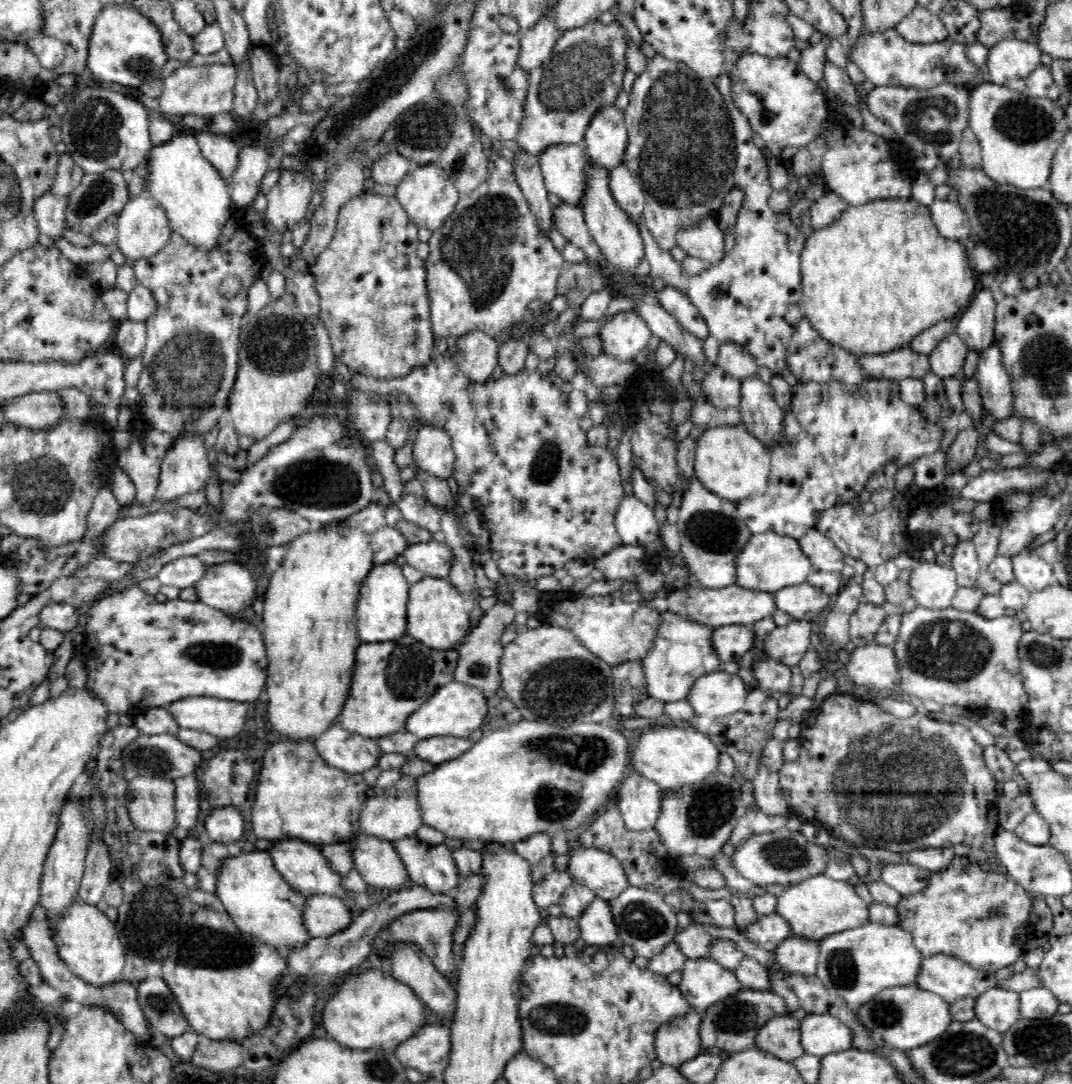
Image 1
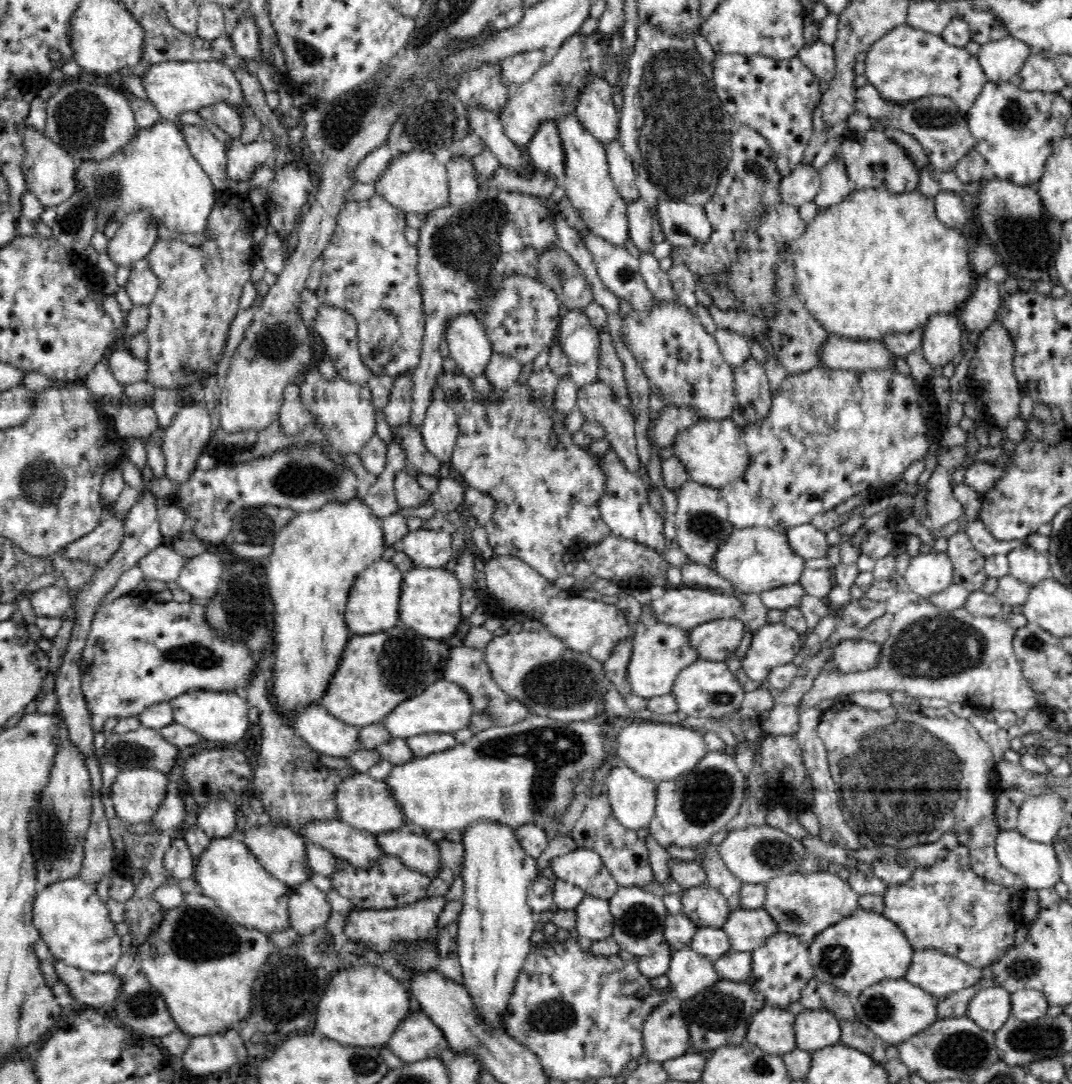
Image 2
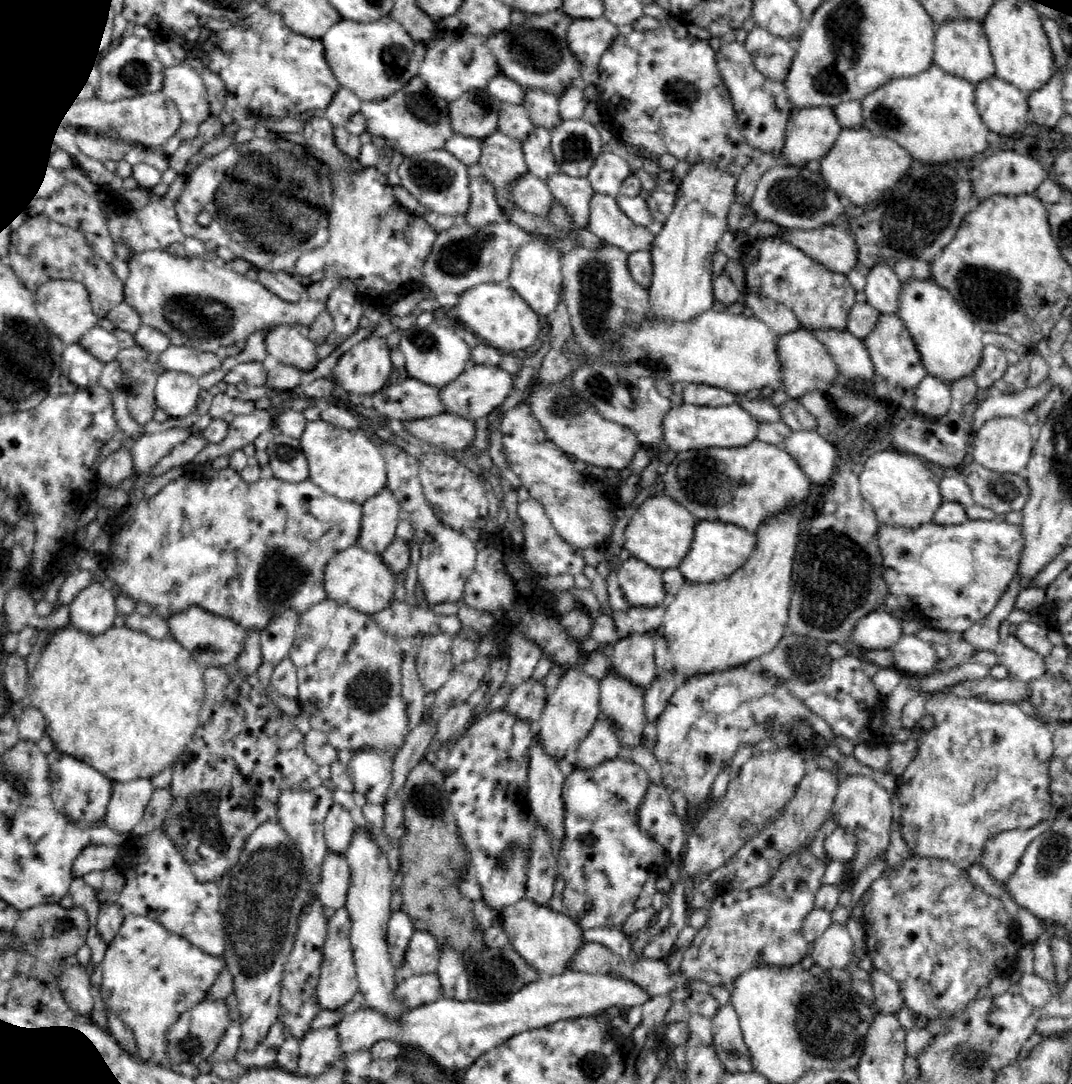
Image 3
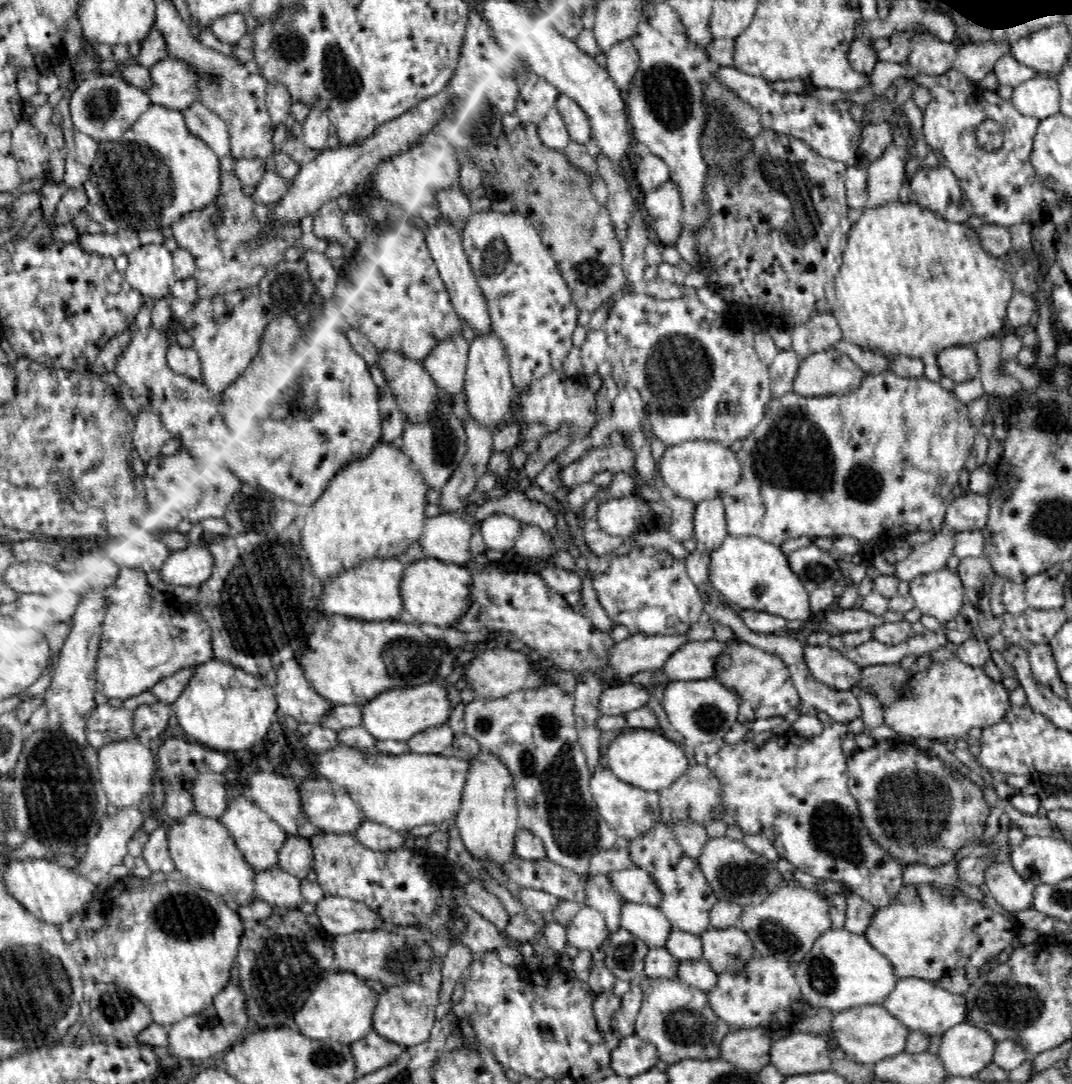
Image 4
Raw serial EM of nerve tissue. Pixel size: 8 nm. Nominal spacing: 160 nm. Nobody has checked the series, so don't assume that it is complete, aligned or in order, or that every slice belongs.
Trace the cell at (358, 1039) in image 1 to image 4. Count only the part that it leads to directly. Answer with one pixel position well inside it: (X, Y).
(341, 1009)

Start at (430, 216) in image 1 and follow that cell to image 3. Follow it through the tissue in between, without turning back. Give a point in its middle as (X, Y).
(547, 940)

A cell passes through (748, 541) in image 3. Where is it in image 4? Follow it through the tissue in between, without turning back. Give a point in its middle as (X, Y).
(370, 592)

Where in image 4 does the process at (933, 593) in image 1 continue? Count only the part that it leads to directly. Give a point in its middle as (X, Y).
(938, 595)

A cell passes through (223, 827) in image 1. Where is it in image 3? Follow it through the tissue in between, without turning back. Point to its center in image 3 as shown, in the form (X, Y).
(933, 398)

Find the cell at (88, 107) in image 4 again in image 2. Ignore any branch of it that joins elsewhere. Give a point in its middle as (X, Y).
(91, 122)

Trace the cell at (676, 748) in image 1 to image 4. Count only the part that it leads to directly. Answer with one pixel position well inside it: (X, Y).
(650, 761)

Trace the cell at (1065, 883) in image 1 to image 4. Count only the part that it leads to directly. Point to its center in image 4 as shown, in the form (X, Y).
(1006, 886)

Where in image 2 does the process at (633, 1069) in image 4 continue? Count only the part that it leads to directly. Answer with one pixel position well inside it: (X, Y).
(666, 1036)

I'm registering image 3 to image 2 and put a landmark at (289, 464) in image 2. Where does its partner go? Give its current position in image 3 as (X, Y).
(743, 697)

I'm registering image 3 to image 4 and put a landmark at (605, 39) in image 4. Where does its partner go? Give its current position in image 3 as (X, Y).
(350, 1030)

